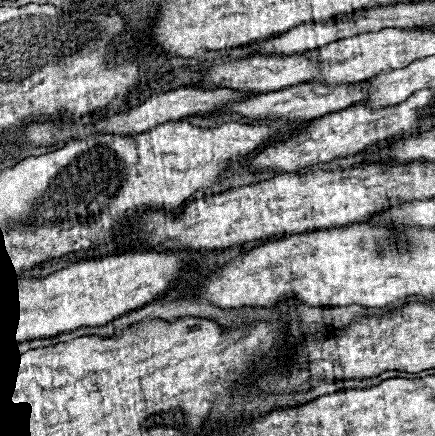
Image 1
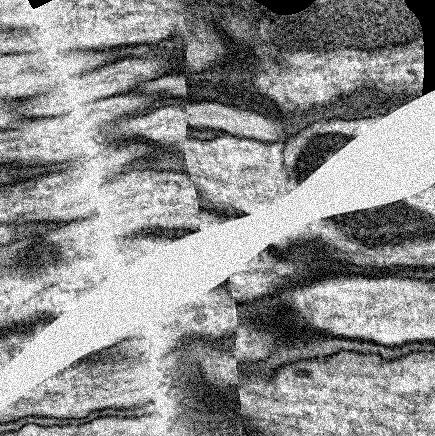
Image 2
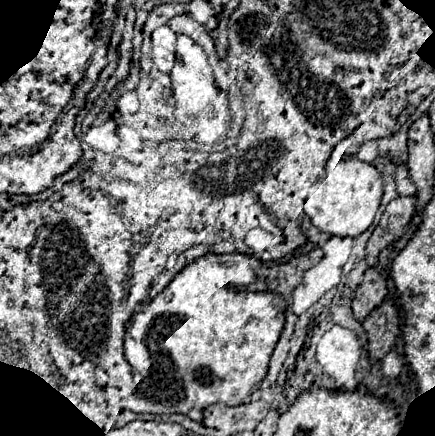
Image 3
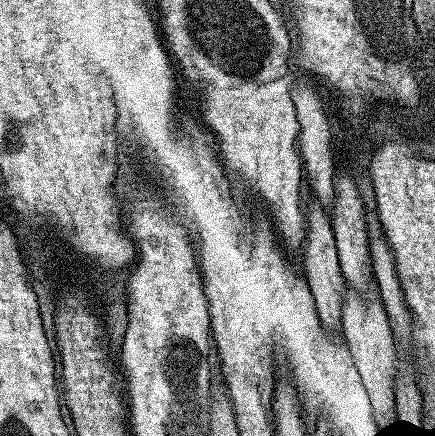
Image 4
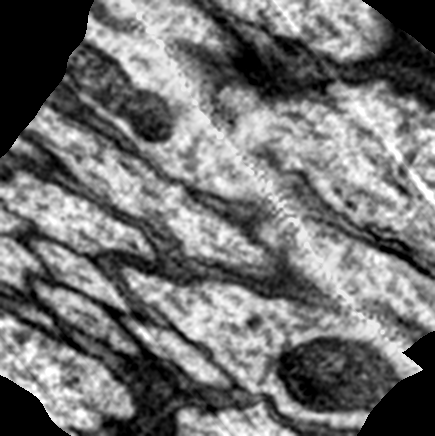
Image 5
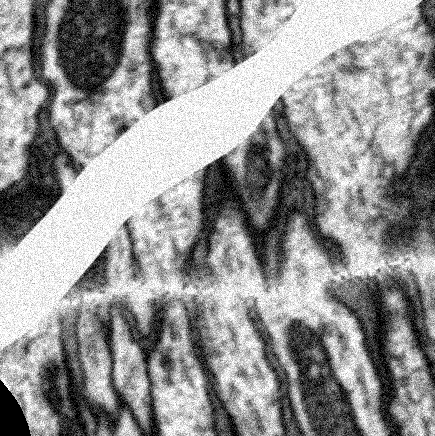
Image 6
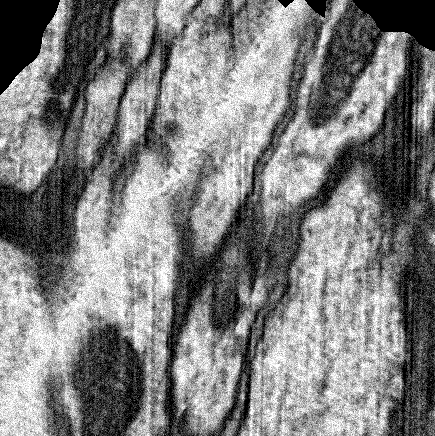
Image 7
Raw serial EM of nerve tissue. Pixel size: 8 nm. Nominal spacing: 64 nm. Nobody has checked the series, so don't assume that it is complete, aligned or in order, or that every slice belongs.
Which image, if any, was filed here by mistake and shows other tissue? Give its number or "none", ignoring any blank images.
3

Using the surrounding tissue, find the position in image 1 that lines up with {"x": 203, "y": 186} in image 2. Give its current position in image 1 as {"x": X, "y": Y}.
{"x": 215, "y": 172}

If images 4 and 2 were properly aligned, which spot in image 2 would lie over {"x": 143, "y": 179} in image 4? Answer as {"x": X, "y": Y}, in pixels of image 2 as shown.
{"x": 268, "y": 338}

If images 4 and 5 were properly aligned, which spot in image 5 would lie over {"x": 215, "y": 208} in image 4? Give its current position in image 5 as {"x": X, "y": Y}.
{"x": 210, "y": 248}

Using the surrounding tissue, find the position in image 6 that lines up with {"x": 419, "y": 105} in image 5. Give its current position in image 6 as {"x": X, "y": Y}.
{"x": 423, "y": 81}

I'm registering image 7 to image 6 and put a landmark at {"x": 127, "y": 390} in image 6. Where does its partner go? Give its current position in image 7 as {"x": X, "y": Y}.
{"x": 133, "y": 96}

